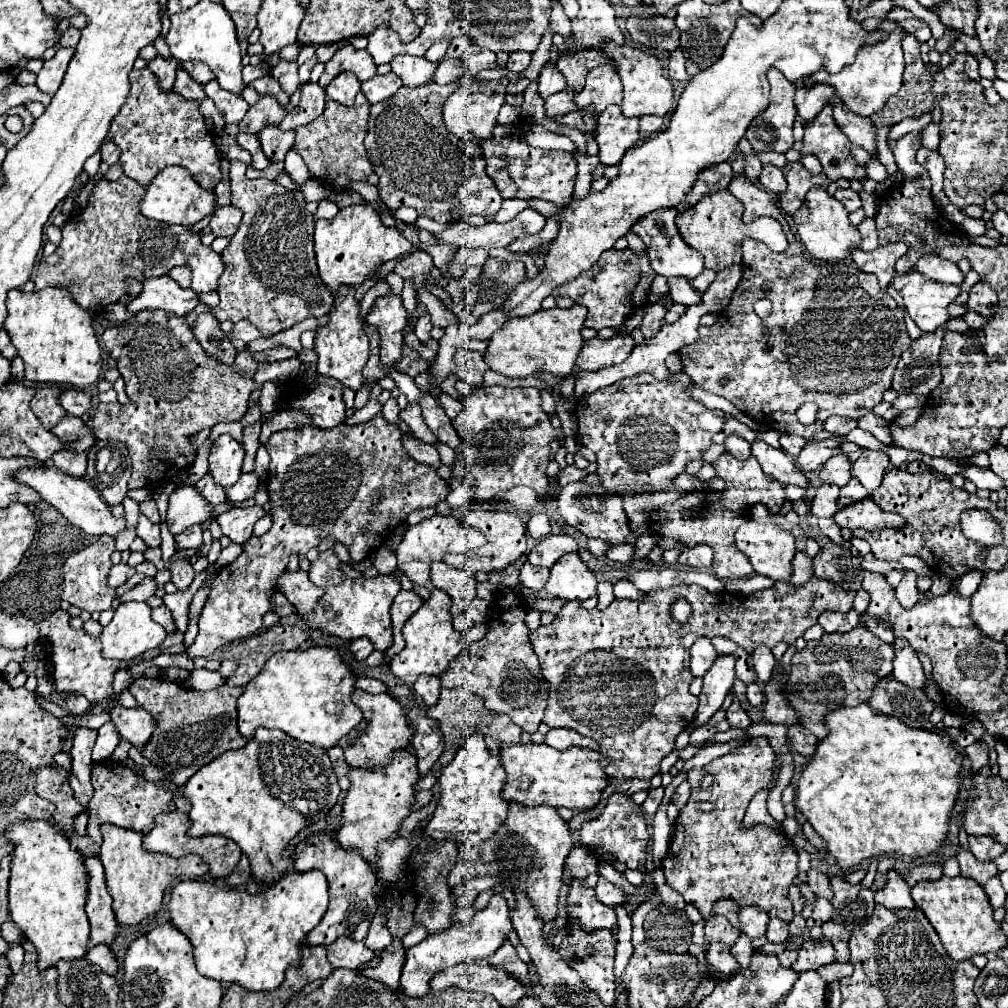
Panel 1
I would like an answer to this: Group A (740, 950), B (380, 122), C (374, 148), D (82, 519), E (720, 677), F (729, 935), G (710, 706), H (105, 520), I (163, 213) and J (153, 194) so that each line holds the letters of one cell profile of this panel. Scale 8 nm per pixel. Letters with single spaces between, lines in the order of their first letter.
A
B C
D H
E G
F
I J

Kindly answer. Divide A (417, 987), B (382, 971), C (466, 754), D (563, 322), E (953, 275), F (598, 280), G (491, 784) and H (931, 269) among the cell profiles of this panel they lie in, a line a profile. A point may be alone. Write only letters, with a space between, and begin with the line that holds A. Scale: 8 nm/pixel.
A
B
C G
D
E H
F

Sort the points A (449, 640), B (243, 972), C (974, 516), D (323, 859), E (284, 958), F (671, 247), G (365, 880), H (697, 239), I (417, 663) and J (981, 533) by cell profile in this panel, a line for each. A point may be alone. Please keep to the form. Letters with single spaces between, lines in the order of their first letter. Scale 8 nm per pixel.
A I
B E
C J
D G
F
H

